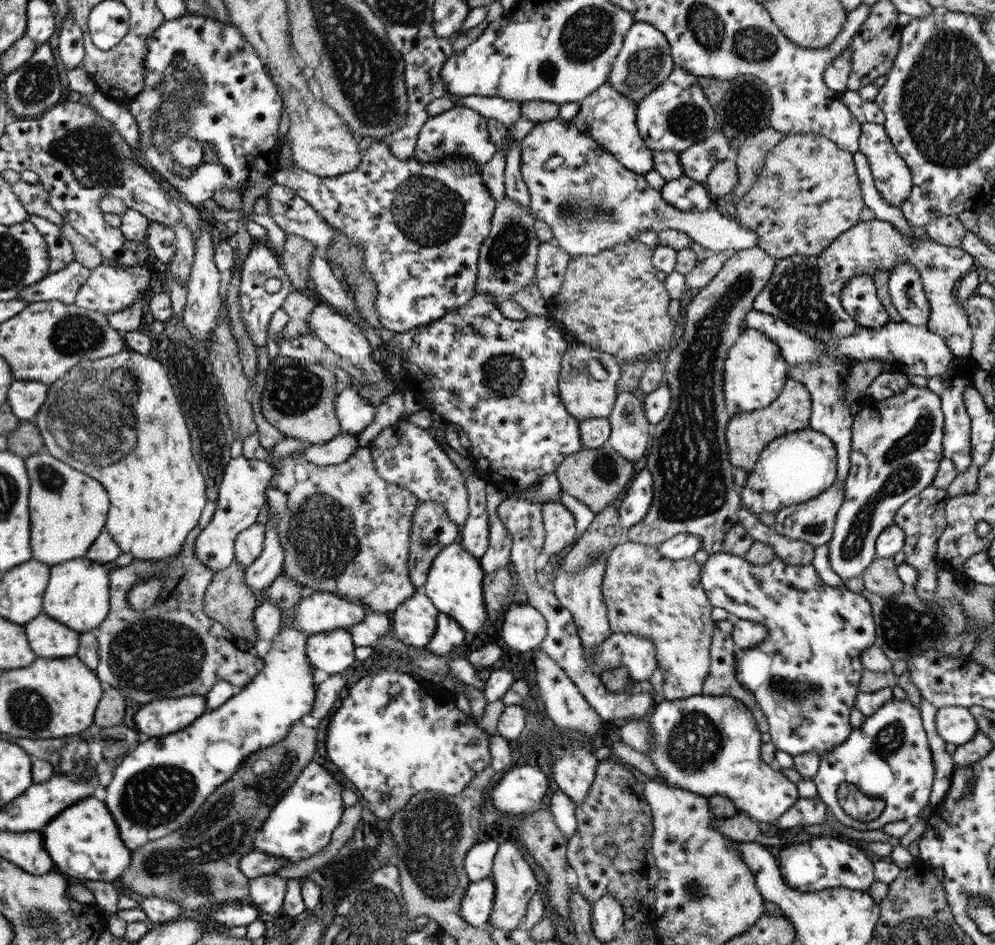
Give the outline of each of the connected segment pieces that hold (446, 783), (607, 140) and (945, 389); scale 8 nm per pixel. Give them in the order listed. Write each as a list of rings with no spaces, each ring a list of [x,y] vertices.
[[[379,668],[376,672],[372,671],[364,674],[364,677],[349,689],[348,697],[340,700],[336,709],[325,721],[324,726],[325,730],[323,731],[321,745],[324,746],[327,758],[338,766],[340,772],[350,782],[353,782],[354,786],[358,788],[358,792],[360,792],[361,801],[382,820],[385,820],[388,814],[396,814],[418,792],[430,790],[430,792],[442,792],[447,796],[458,796],[460,792],[464,792],[470,786],[470,782],[474,780],[478,772],[482,772],[482,770],[491,764],[491,754],[489,751],[491,736],[484,729],[478,727],[472,714],[468,715],[458,709],[458,706],[456,706],[456,694],[451,685],[429,682],[429,680],[412,676],[404,673],[404,671],[396,671],[396,669]]]
[[[607,80],[595,92],[582,99],[580,106],[578,114],[572,120],[580,132],[596,139],[628,170],[641,175],[653,170],[655,152],[650,147],[646,147],[640,135],[637,127],[637,106],[632,99],[628,99],[626,95],[620,95]]]
[[[972,356],[956,357],[952,359],[950,371],[947,374],[942,373],[936,377],[929,378],[923,383],[936,394],[940,395],[941,407],[945,416],[943,427],[943,456],[952,460],[956,472],[964,472],[972,465],[971,458],[971,419],[964,405],[964,390],[968,386],[973,386],[974,379],[972,374],[979,370],[977,360]]]

